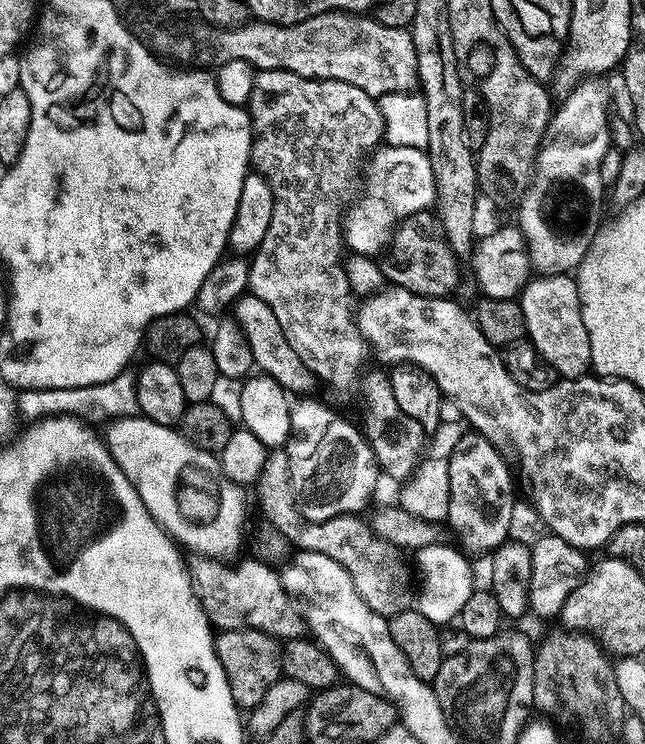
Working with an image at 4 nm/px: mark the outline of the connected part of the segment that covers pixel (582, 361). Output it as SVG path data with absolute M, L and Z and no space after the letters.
M571 275L541 276L529 279L518 303L524 321L526 336L540 357L564 378L589 375L592 359L590 358L590 334L586 332L586 322L582 320L580 291Z

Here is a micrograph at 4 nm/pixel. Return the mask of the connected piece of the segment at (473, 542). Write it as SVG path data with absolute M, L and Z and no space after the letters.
M467 430L448 454L450 506L447 527L456 531L459 547L465 553L491 554L509 539L516 496L512 493L512 472L494 442L483 433Z

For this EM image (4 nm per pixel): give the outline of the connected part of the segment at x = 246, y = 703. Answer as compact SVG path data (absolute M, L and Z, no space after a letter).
M229 628L215 637L216 653L222 662L222 670L230 682L230 694L236 707L250 710L262 702L266 690L282 676L282 644L275 635L263 629Z

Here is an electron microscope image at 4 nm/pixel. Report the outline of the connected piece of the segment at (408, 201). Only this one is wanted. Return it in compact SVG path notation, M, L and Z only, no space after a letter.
M383 146L378 149L371 162L370 174L366 178L366 194L358 199L342 216L342 230L348 233L348 244L353 253L367 257L379 257L379 252L389 247L393 225L401 218L418 212L428 212L431 204L437 203L435 171L431 169L431 158L424 148Z

